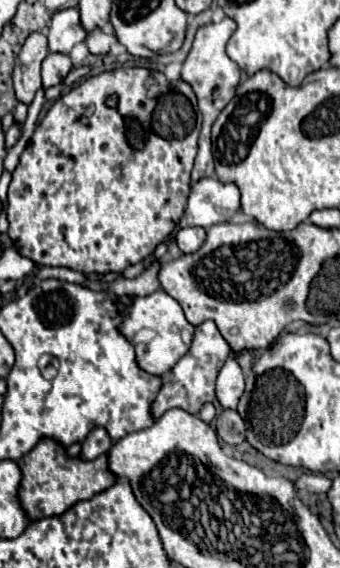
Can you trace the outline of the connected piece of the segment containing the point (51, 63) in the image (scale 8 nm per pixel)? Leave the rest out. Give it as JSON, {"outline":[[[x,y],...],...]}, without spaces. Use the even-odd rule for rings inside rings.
{"outline":[[[48,54],[42,62],[42,88],[60,84],[72,70],[72,60],[66,54]]]}

